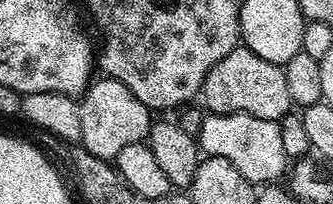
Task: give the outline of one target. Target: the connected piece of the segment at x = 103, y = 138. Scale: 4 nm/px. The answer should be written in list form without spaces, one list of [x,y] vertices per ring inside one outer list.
[[[97,77],[89,85],[79,99],[82,112],[82,136],[79,145],[83,146],[94,156],[114,160],[122,148],[130,144],[138,144],[148,137],[148,130],[154,121],[153,111],[149,110],[126,84],[113,78]]]

